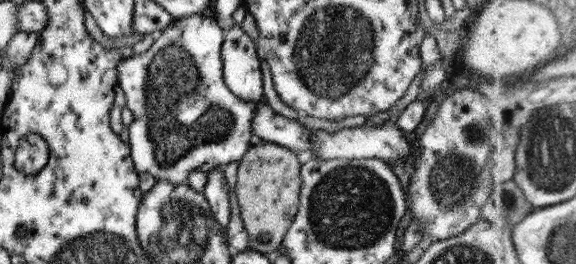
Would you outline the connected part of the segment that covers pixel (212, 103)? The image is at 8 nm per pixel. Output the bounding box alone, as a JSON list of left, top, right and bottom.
[117,17,266,184]

